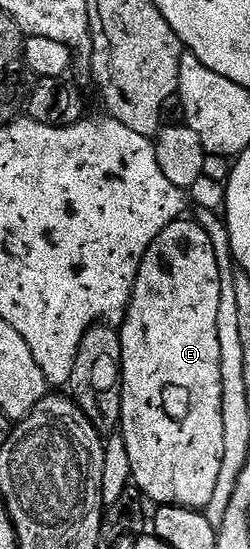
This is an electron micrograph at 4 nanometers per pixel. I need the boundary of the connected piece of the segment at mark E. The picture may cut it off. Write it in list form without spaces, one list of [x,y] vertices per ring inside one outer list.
[[[194,220],[170,222],[153,240],[141,260],[141,268],[131,289],[131,302],[127,314],[118,327],[121,340],[121,364],[123,365],[123,388],[119,425],[124,438],[125,449],[132,466],[131,477],[144,499],[152,498],[159,506],[184,506],[190,510],[202,511],[217,488],[217,475],[221,473],[221,456],[225,453],[225,420],[221,420],[221,340],[217,340],[217,308],[221,305],[221,272],[218,271],[217,257],[213,243],[205,234],[204,228]]]

